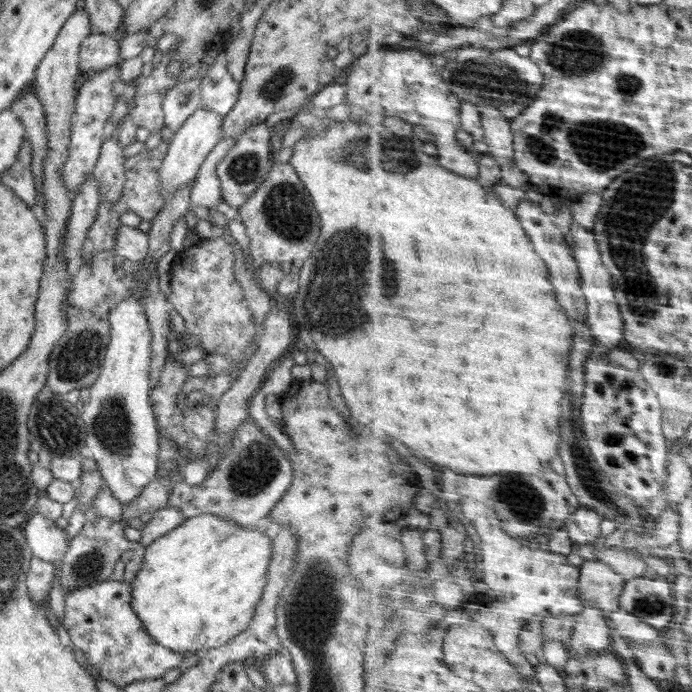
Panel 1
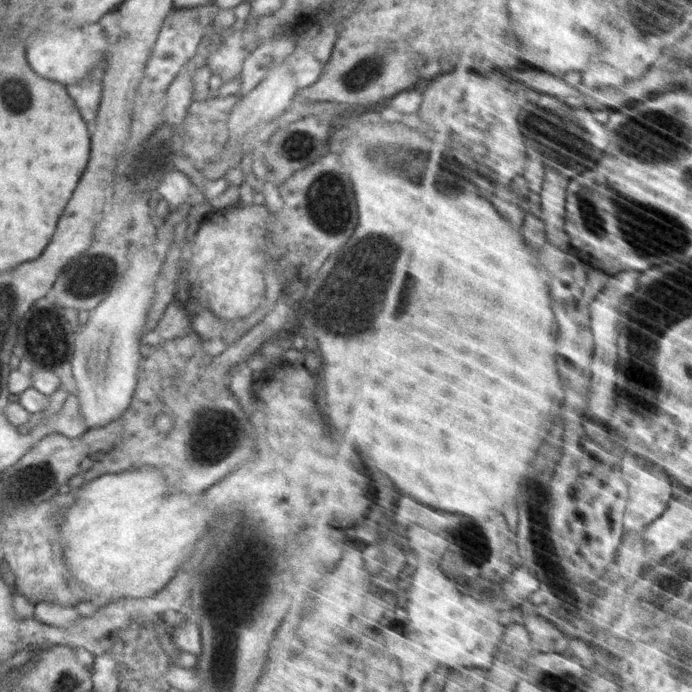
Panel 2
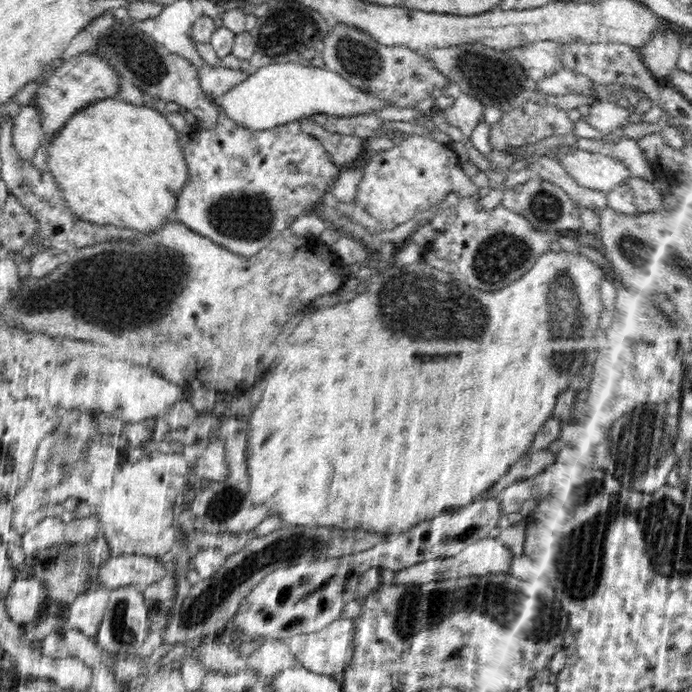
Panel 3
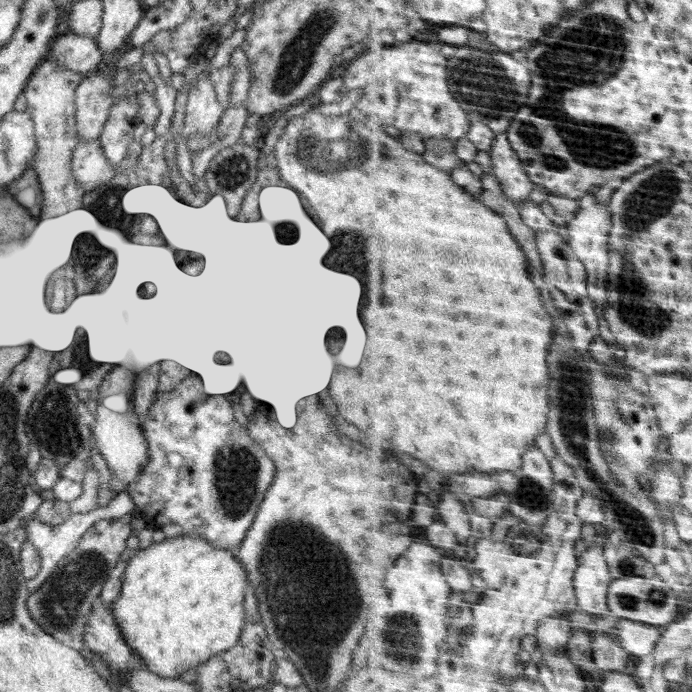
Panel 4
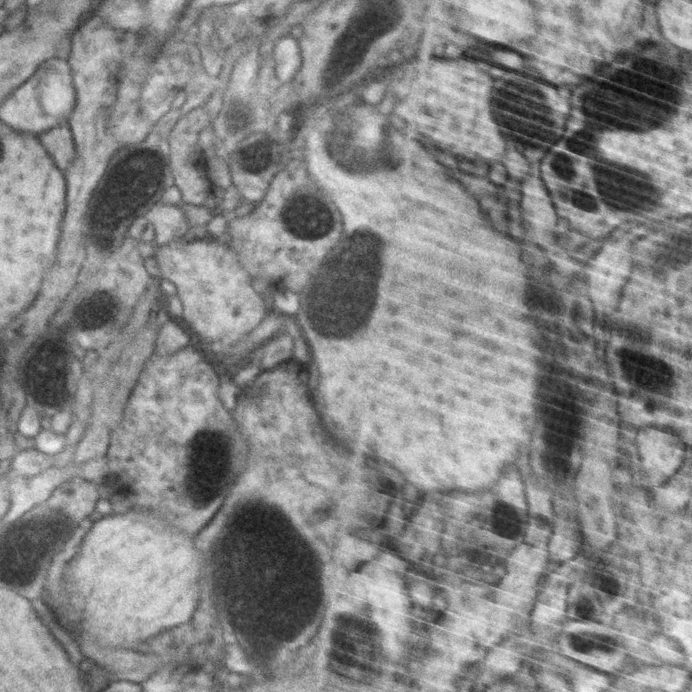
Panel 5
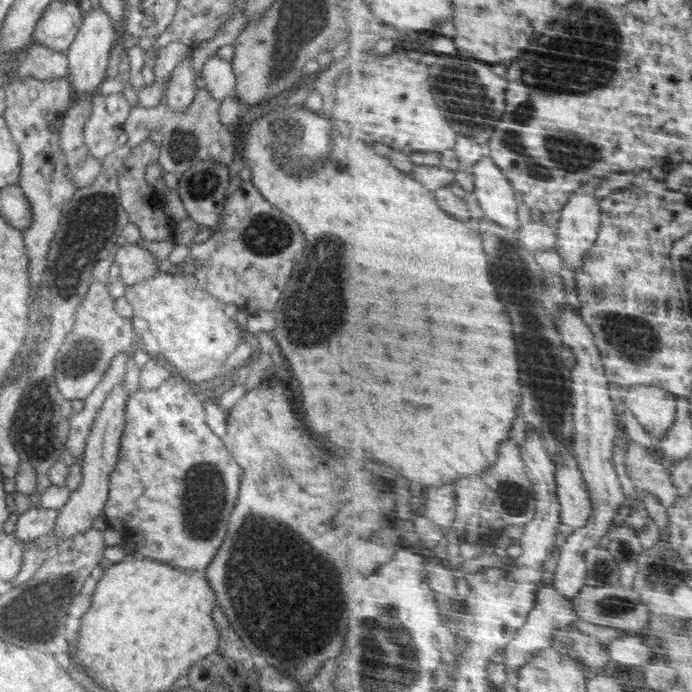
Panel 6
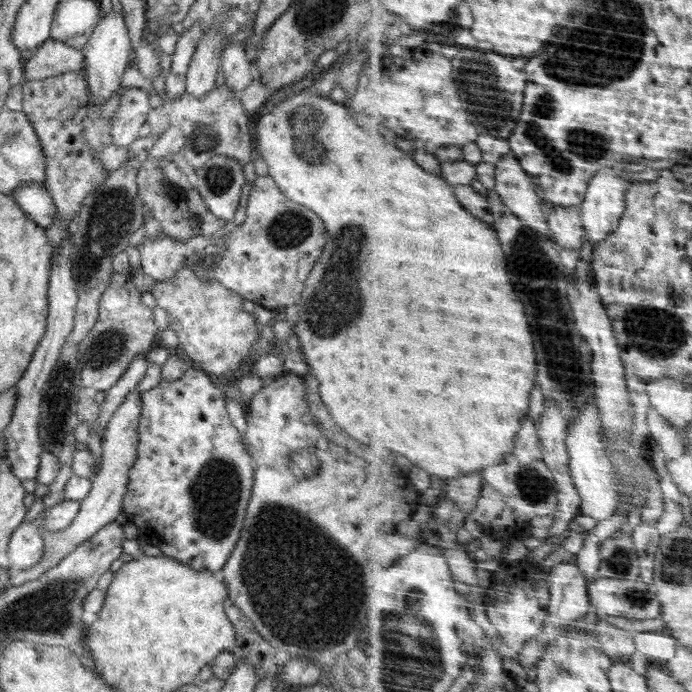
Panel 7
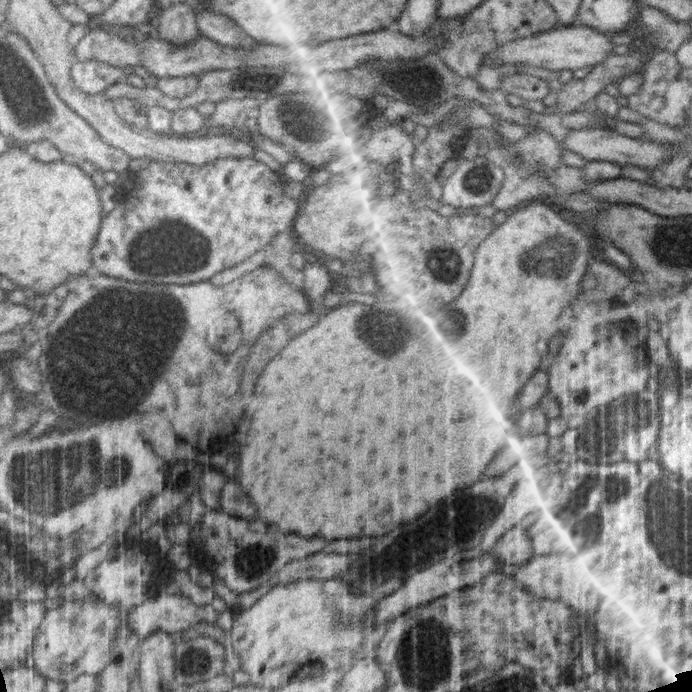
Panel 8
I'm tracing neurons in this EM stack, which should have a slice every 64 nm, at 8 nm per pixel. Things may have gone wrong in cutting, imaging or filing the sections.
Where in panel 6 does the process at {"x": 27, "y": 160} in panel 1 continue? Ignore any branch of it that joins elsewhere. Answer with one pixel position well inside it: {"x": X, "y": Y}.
{"x": 11, "y": 202}

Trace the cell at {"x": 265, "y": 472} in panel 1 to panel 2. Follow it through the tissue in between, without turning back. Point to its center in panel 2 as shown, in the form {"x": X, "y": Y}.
{"x": 210, "y": 437}

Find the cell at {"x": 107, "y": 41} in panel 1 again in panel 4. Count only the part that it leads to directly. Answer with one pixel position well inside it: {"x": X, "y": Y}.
{"x": 82, "y": 54}

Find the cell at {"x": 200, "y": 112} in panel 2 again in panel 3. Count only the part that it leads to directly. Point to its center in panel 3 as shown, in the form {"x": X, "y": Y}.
{"x": 529, "y": 123}

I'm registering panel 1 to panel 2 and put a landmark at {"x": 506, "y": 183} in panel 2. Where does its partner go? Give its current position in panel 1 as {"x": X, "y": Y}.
{"x": 450, "y": 143}

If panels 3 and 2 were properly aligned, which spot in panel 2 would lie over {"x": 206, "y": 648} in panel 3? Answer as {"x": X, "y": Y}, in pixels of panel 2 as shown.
{"x": 606, "y": 607}

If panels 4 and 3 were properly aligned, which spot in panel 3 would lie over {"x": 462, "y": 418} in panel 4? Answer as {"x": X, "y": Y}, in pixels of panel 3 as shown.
{"x": 302, "y": 436}

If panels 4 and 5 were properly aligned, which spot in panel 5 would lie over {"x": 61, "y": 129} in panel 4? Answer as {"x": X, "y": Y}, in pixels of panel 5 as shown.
{"x": 101, "y": 85}

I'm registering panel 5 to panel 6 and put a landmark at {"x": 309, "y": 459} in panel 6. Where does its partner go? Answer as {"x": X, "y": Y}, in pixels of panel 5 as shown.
{"x": 312, "y": 447}

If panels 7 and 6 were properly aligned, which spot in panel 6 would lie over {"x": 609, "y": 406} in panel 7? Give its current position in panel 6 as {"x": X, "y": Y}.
{"x": 589, "y": 414}

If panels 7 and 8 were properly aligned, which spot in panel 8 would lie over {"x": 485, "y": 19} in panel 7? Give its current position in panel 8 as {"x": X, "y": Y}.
{"x": 691, "y": 411}

